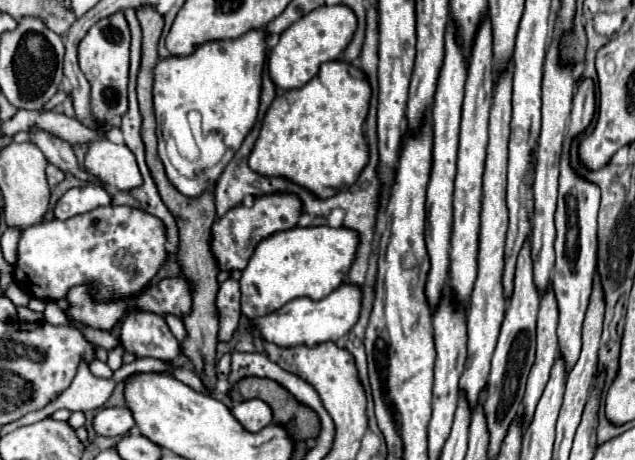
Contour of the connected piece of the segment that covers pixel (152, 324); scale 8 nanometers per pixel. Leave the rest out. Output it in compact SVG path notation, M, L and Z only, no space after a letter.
M130 312L122 322L120 344L136 358L174 360L180 354L178 340L162 316L152 312Z

